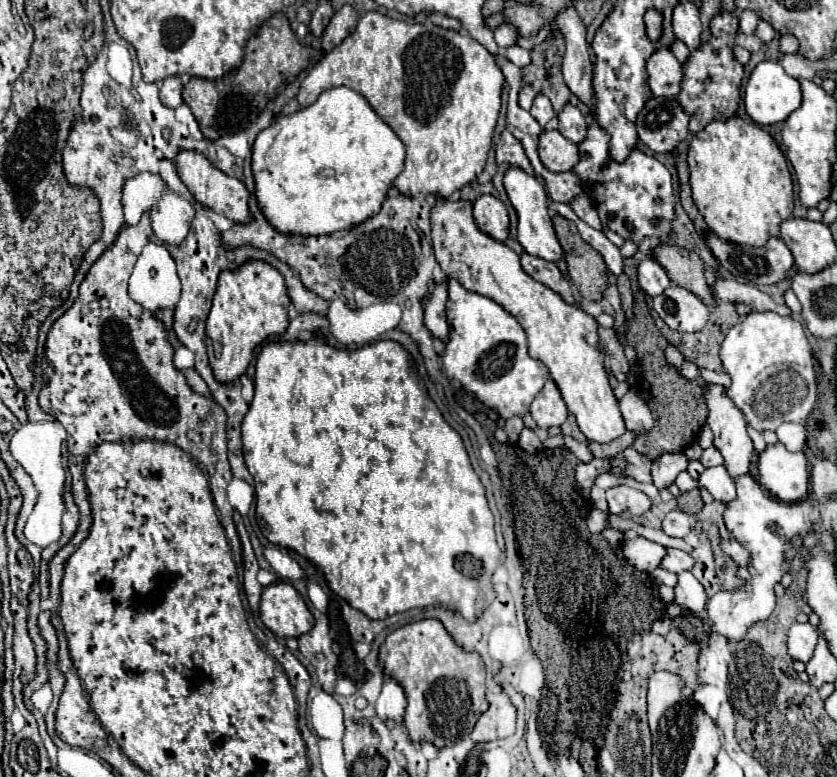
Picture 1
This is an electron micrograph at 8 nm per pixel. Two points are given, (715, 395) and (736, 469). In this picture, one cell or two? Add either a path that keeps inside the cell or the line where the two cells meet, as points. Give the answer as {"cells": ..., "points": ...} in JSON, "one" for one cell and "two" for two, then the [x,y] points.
{"cells":"one","points":[[737,452]]}

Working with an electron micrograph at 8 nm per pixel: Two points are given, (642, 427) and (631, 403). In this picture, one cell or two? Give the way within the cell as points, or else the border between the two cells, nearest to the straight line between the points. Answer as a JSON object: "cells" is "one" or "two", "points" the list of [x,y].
{"cells":"one","points":[[636,416]]}

